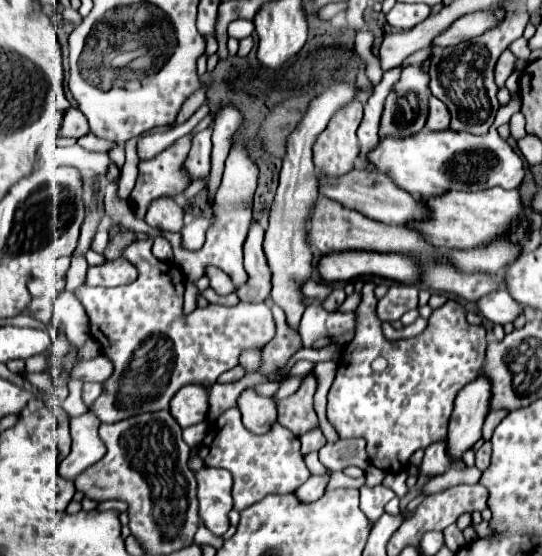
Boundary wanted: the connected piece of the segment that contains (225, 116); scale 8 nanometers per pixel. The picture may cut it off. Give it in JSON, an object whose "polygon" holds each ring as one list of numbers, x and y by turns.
{"polygon":[[223,107,215,119,213,129,213,153,211,153,211,175,209,175,209,195,213,197,223,175,223,163,229,153,229,137,241,123,241,113,233,107]]}

